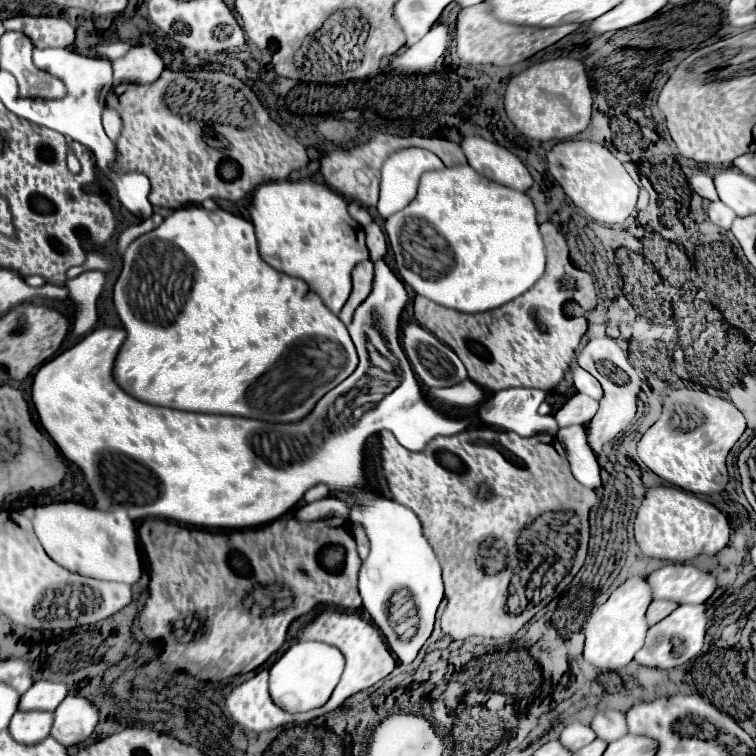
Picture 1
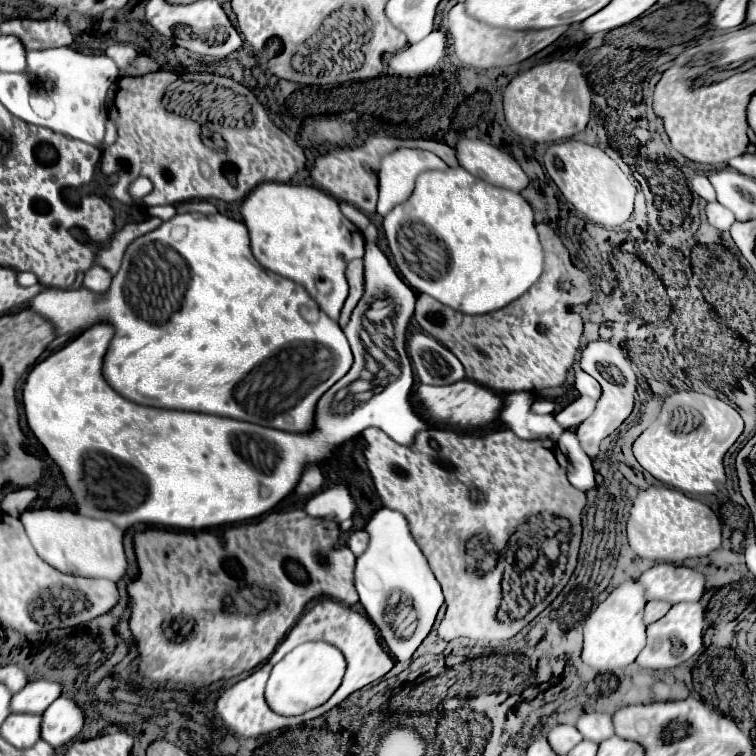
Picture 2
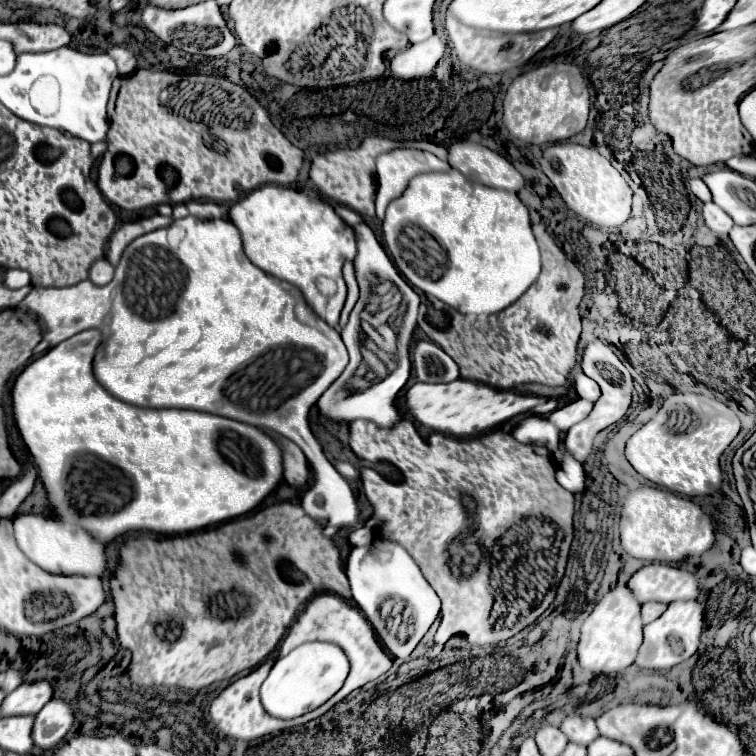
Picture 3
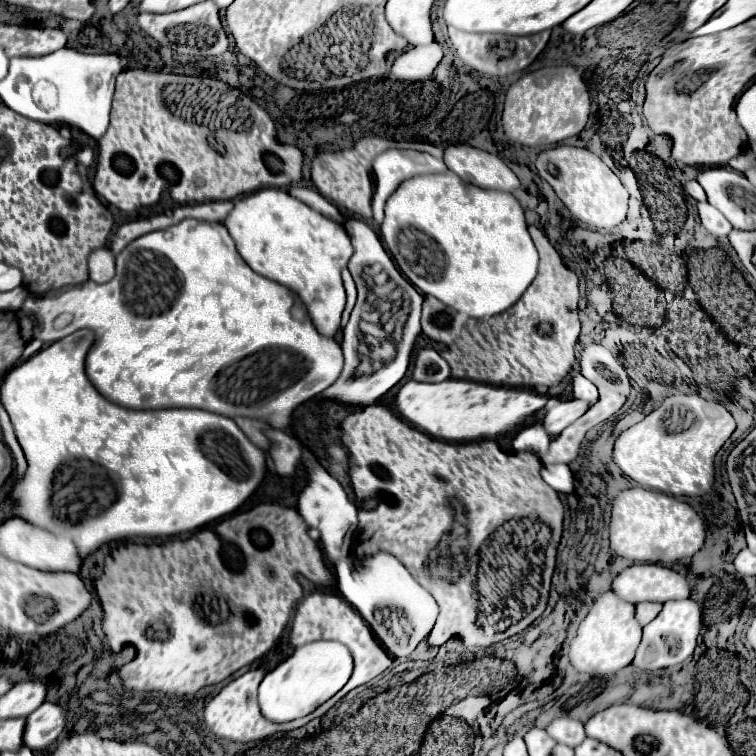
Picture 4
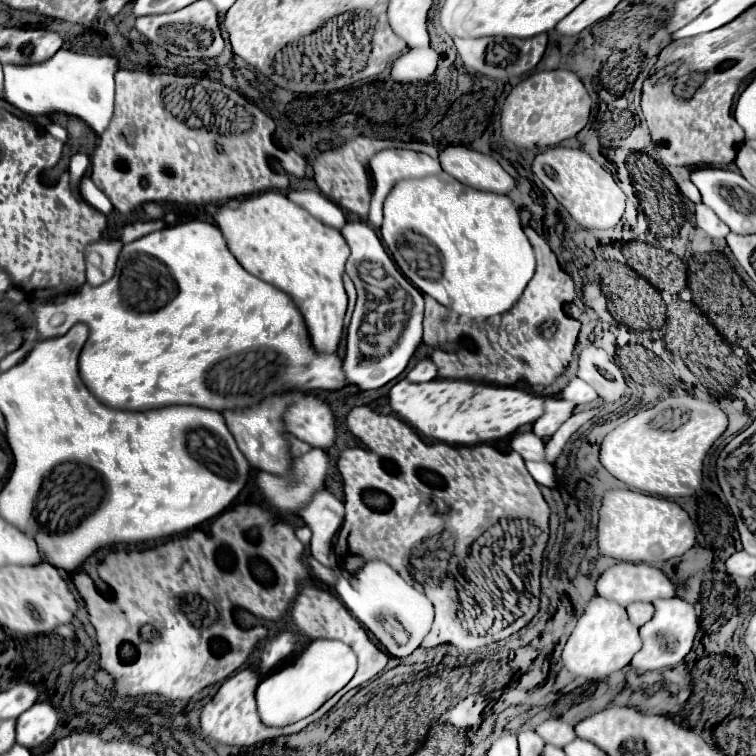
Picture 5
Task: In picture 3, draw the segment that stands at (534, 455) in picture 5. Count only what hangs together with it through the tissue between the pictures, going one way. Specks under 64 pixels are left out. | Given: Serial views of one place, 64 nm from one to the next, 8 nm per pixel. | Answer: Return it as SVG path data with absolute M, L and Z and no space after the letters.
M524 416L514 424L512 430L514 438L524 444L544 444L550 450L556 450L560 432L556 432L556 426L544 418L544 416Z

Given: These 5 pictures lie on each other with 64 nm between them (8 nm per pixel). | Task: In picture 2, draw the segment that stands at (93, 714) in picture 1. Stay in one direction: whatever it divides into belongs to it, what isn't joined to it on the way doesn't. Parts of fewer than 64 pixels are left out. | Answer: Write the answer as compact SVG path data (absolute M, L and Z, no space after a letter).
M60 696L44 714L42 714L42 740L52 746L64 746L76 740L84 728L86 714L84 710L66 696Z

